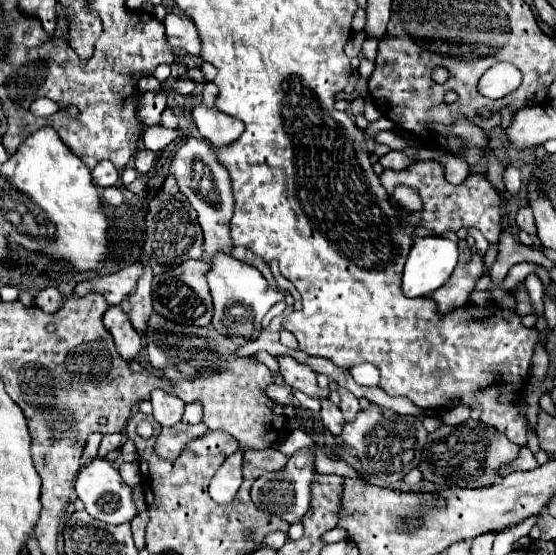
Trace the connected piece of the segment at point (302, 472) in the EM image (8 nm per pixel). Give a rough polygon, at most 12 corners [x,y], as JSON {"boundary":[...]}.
{"boundary":[[303,448],[283,472],[263,474],[251,488],[257,508],[303,534],[315,450]]}

